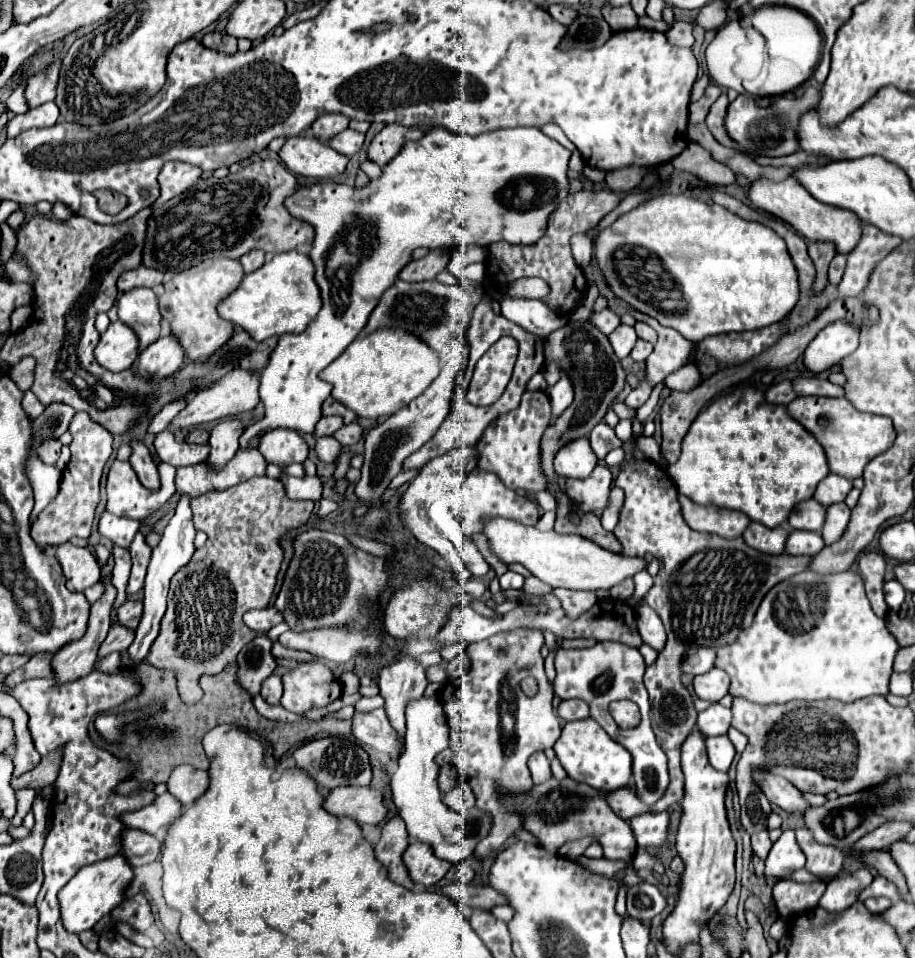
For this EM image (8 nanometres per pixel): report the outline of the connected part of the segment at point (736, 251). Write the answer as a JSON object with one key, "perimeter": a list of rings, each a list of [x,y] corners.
{"perimeter":[[[661,195],[655,197],[643,205],[639,205],[637,209],[629,211],[627,215],[621,215],[611,227],[607,227],[599,239],[597,239],[597,267],[601,269],[601,273],[605,275],[609,287],[613,289],[613,293],[617,297],[621,297],[623,301],[627,301],[633,309],[657,319],[663,327],[673,327],[677,329],[687,341],[699,343],[705,337],[711,335],[719,335],[719,333],[729,333],[729,331],[755,331],[755,329],[763,329],[767,325],[779,323],[787,317],[789,311],[793,311],[793,307],[799,301],[799,281],[797,281],[797,269],[793,265],[793,259],[789,257],[787,245],[785,241],[767,225],[761,225],[757,221],[745,221],[739,215],[733,215],[731,211],[719,207],[719,205],[705,205],[697,199],[685,197],[685,195]]]}

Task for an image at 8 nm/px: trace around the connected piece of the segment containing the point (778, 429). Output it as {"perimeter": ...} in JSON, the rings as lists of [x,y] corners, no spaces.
{"perimeter":[[[741,387],[705,407],[685,435],[677,465],[667,467],[667,473],[671,475],[679,493],[687,495],[699,505],[735,509],[745,513],[751,521],[777,527],[787,521],[789,513],[799,501],[813,497],[817,483],[827,477],[829,465],[823,447],[809,431],[803,429],[803,425],[789,417],[787,407],[763,401],[761,393],[763,391],[753,387]]]}

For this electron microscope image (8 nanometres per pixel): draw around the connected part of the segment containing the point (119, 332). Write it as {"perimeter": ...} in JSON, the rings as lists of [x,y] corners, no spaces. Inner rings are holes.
{"perimeter":[[[115,321],[101,335],[95,349],[95,359],[109,371],[125,371],[133,365],[139,353],[139,339],[123,321]]]}

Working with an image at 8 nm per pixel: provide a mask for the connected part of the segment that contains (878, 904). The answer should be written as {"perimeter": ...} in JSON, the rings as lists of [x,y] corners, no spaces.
{"perimeter":[[[881,897],[881,899],[867,899],[867,901],[865,901],[865,907],[867,907],[871,913],[883,913],[885,909],[891,907],[891,901],[885,899],[885,897]]]}

